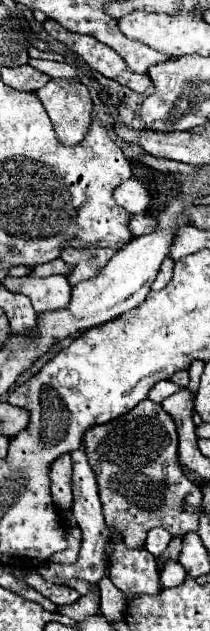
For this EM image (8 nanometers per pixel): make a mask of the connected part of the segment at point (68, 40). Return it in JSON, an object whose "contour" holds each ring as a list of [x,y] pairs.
{"contour":[[[47,19],[43,23],[43,27],[53,39],[65,43],[73,53],[81,55],[83,61],[91,69],[99,71],[101,75],[105,75],[105,77],[109,77],[109,79],[113,79],[113,81],[117,81],[117,83],[121,83],[121,85],[125,85],[125,87],[129,87],[129,89],[133,89],[137,93],[143,93],[151,85],[149,75],[131,73],[127,69],[125,61],[111,47],[103,45],[95,37],[71,33],[71,31],[63,29],[59,23],[55,23],[53,19]]]}

